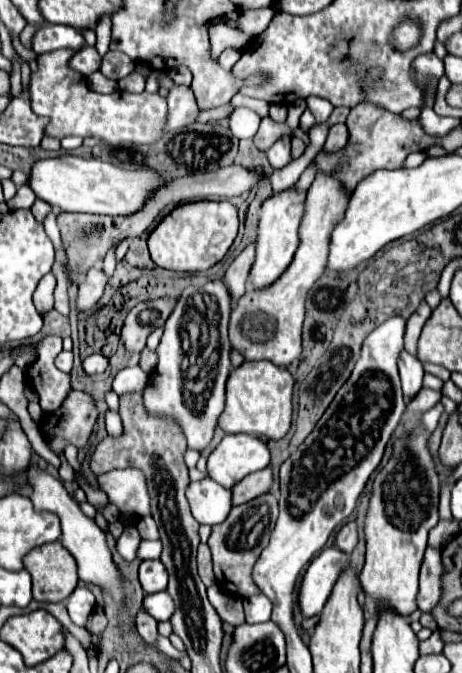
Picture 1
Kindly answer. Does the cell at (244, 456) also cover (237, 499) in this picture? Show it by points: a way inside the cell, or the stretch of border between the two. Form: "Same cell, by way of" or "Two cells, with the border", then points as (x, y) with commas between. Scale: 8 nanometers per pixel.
Two cells, with the border (232, 490), (232, 487), (235, 487), (250, 473), (261, 471), (269, 466)

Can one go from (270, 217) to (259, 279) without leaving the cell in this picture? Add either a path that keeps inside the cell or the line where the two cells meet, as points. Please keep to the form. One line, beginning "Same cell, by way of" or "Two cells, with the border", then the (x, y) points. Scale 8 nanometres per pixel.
Same cell, by way of (271, 259)

